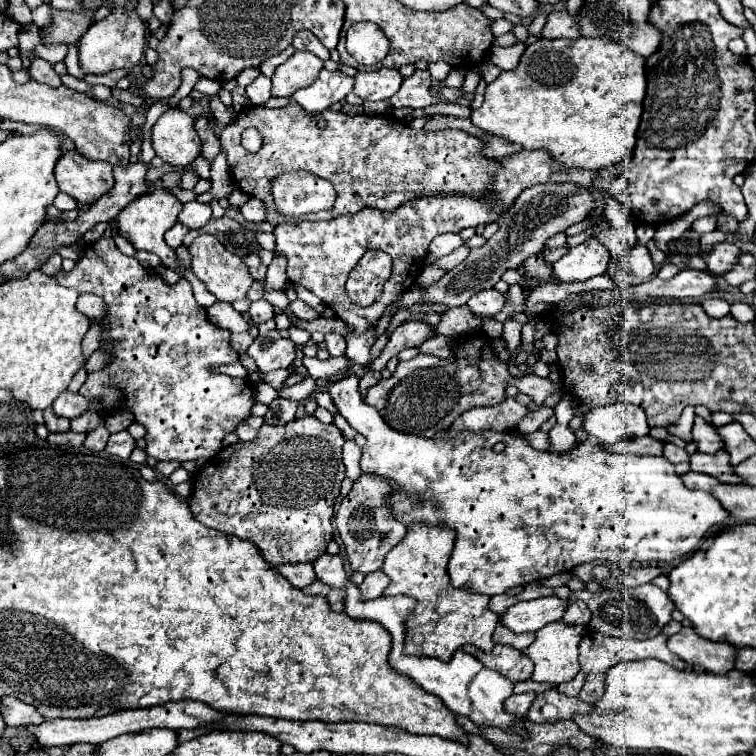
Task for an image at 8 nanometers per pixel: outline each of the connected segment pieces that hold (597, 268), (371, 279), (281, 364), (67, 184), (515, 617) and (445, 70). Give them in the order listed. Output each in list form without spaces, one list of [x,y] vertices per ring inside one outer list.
[[[589,238],[583,244],[569,248],[569,252],[551,266],[551,280],[553,282],[585,282],[593,276],[599,276],[607,270],[609,252],[605,246]]]
[[[369,250],[353,268],[347,280],[347,296],[357,306],[371,306],[391,276],[391,260],[385,252]]]
[[[271,330],[267,336],[257,336],[247,348],[247,354],[255,358],[259,372],[271,372],[279,368],[289,368],[295,360],[295,344],[289,338],[283,338],[277,330]]]
[[[65,152],[55,168],[61,192],[67,192],[79,204],[95,204],[97,198],[113,188],[113,166],[85,160],[79,152]]]
[[[555,594],[545,596],[545,598],[535,598],[535,600],[519,602],[519,604],[511,606],[503,614],[503,624],[517,634],[537,632],[545,624],[561,620],[565,610],[567,610],[567,602]]]
[[[433,62],[433,64],[429,64],[429,68],[427,68],[427,70],[431,72],[431,76],[433,76],[435,80],[443,82],[443,80],[447,78],[447,74],[451,72],[451,66],[449,66],[449,64],[445,64],[445,62]]]

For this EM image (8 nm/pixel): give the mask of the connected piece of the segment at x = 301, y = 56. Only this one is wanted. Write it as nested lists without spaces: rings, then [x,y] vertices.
[[[295,52],[285,64],[277,66],[275,74],[271,76],[273,88],[271,96],[275,98],[289,98],[295,90],[309,86],[317,72],[323,68],[323,60],[319,60],[311,52]]]

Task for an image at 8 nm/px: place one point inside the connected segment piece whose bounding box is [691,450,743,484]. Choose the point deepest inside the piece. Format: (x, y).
(717, 465)

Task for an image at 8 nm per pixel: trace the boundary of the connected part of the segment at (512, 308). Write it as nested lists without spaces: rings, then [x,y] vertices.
[[[518,284],[511,285],[511,288],[508,290],[509,298],[497,315],[493,316],[495,320],[504,323],[507,320],[511,320],[517,312],[523,312],[525,310],[525,298],[523,298],[523,290]]]

